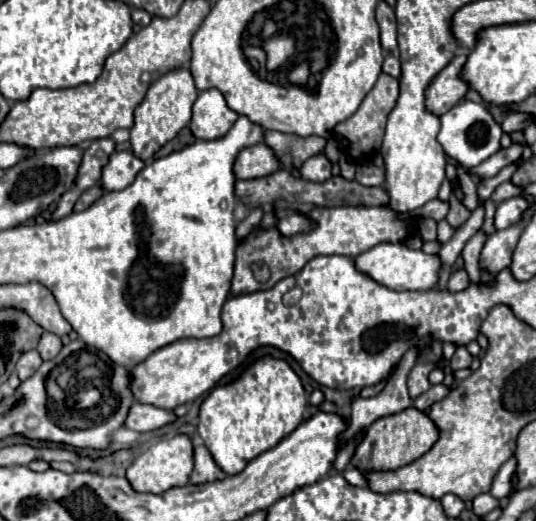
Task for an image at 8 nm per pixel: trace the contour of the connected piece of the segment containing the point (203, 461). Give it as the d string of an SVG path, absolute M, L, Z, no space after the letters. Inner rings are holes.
M198 443L194 447L194 471L190 475L190 483L200 485L200 483L208 483L208 481L218 481L224 477L226 477L226 473L214 463L210 451L202 443Z

